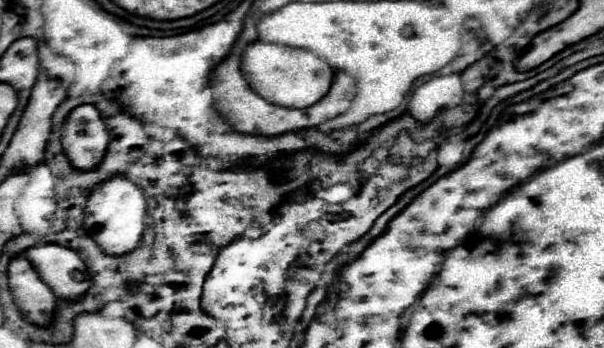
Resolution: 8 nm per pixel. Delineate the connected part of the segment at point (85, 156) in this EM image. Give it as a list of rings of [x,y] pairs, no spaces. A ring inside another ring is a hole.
[[[79,105],[65,119],[61,133],[63,153],[75,169],[95,169],[103,161],[109,135],[95,105]]]

